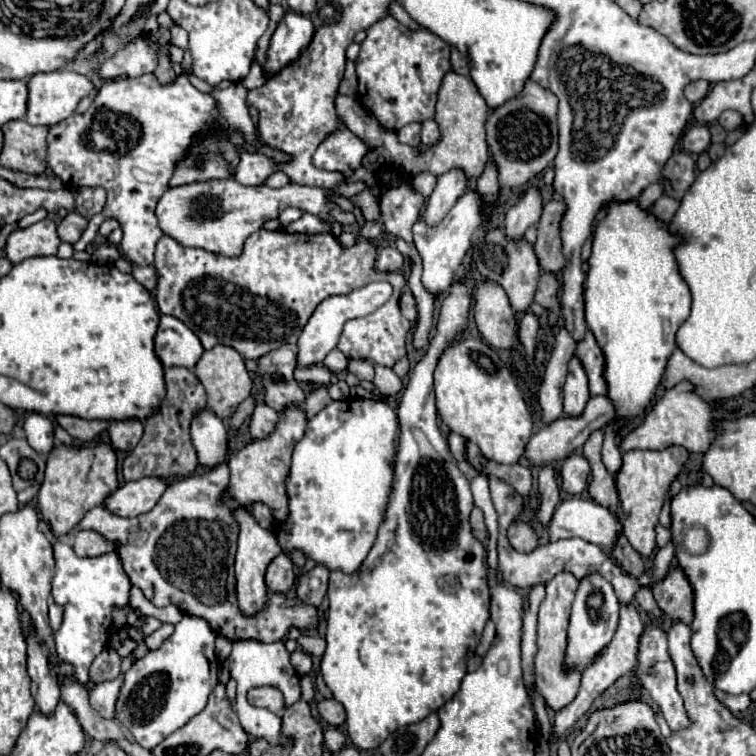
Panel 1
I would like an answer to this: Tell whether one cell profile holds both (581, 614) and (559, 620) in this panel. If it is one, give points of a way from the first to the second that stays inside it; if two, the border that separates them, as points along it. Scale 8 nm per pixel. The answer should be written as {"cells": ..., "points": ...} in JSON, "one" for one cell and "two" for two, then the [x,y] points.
{"cells":"two","points":[[580,579],[570,613],[565,664],[568,669],[579,669],[582,671]]}

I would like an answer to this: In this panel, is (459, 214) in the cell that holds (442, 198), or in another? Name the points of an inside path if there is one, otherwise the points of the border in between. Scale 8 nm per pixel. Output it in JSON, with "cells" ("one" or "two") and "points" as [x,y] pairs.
{"cells":"two","points":[[421,218],[429,226],[436,226],[445,218],[447,212],[455,206],[457,200],[470,189]]}

